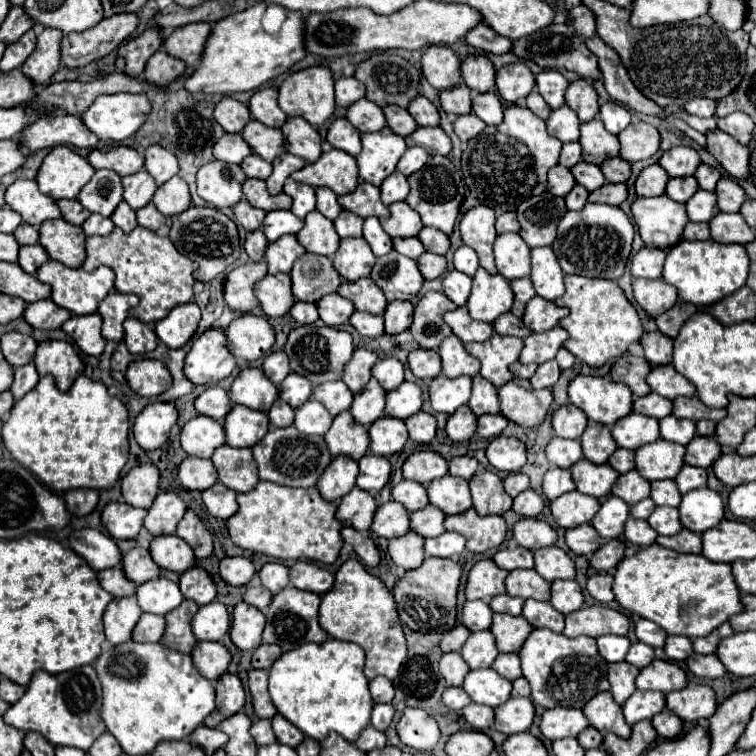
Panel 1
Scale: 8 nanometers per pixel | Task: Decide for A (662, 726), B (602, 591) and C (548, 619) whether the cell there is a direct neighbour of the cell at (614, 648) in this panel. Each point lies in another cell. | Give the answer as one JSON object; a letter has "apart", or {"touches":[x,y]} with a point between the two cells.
{"A":"apart","B":"apart","C":"apart"}

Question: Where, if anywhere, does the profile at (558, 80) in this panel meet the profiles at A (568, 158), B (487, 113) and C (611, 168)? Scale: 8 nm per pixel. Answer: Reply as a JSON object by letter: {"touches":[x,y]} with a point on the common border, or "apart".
{"A":"apart","B":"apart","C":"apart"}

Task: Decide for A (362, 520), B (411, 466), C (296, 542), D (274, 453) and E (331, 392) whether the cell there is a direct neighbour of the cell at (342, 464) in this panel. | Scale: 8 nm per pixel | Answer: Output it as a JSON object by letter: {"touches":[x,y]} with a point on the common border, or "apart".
{"A":{"touches":[346,493]},"B":"apart","C":{"touches":[323,497]},"D":{"touches":[323,471]},"E":"apart"}

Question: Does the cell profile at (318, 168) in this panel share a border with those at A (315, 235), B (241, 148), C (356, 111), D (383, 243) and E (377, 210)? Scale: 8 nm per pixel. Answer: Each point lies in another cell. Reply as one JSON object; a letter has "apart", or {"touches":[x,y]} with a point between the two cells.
{"A":"apart","B":"apart","C":"apart","D":"apart","E":{"touches":[350,191]}}

